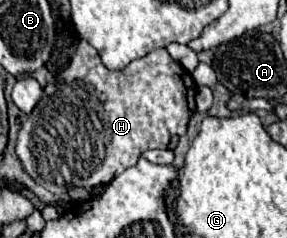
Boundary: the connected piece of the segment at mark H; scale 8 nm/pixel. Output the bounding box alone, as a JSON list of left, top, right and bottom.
[17,39,193,195]

